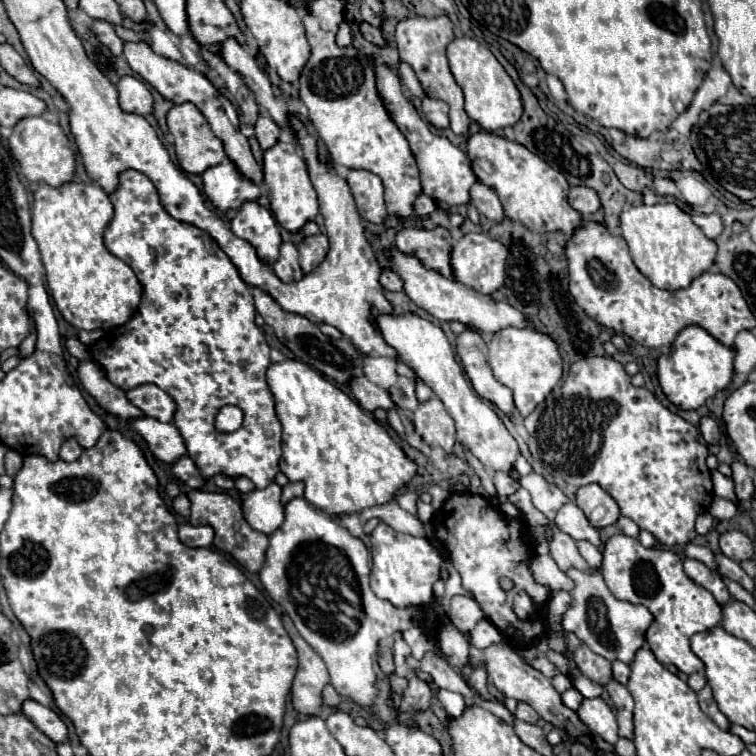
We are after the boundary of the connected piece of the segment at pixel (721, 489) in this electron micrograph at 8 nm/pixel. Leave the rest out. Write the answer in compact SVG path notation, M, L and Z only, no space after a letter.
M713 470L713 472L711 472L711 480L713 480L713 492L715 492L715 496L719 496L719 498L723 498L723 500L733 502L733 504L739 508L739 504L741 504L741 502L737 500L733 478L723 476L719 470Z

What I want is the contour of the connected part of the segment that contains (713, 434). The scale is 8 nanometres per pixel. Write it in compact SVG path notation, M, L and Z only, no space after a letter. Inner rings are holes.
M711 416L701 418L701 434L707 444L717 444L719 442L719 426L717 420Z

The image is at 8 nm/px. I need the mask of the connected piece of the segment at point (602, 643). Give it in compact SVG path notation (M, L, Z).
M573 568L567 572L567 576L575 580L575 588L569 592L573 602L563 616L565 632L573 632L595 654L607 658L609 662L621 660L625 664L631 664L635 652L645 644L645 632L653 622L653 614L645 606L617 600L609 592L599 570L595 570L595 574L585 574Z

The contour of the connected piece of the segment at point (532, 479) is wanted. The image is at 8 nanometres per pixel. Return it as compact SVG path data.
M531 472L527 476L521 478L521 486L525 490L529 490L531 498L533 498L533 506L537 510L541 510L549 520L551 520L551 526L553 526L553 520L555 520L555 514L559 512L559 508L563 504L569 502L569 498L555 486L555 484L549 484L545 482L543 476Z

